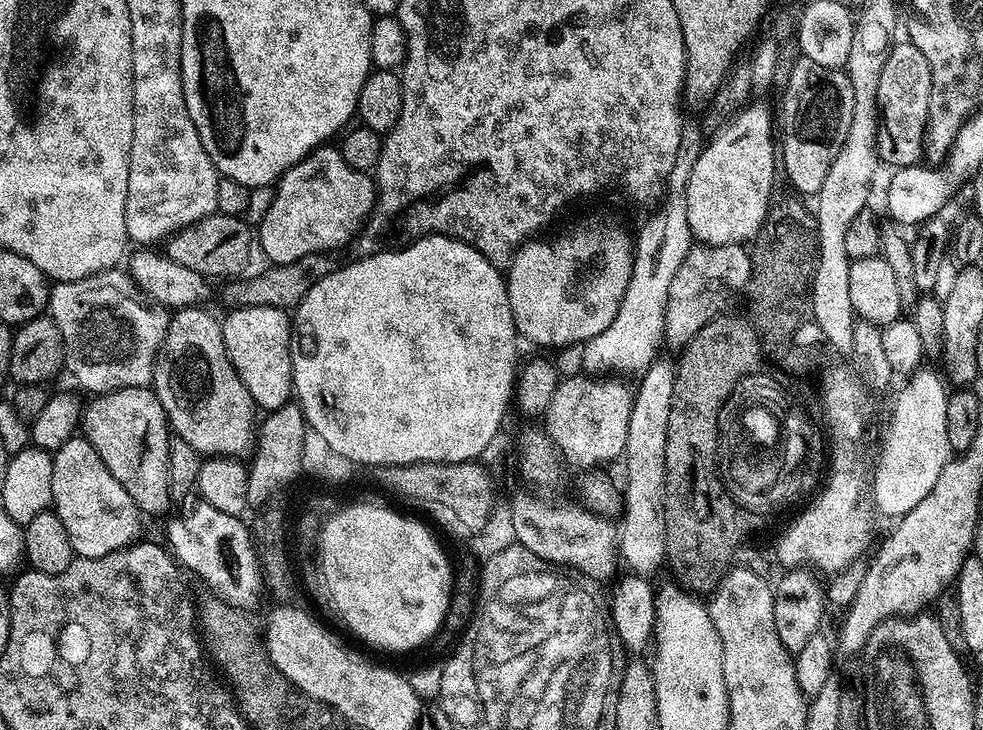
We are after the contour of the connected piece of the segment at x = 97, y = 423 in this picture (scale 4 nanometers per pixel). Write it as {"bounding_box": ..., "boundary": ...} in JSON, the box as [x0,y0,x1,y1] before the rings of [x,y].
{"bounding_box":[82,388,173,516],"boundary":[[[119,388],[113,392],[101,392],[91,397],[92,401],[84,404],[82,417],[82,435],[85,440],[98,450],[98,458],[106,462],[106,470],[122,482],[122,490],[134,498],[136,507],[141,513],[160,516],[170,506],[168,485],[168,463],[170,462],[171,444],[173,437],[170,435],[166,410],[162,410],[162,402],[158,402],[155,391],[146,388]]]}

